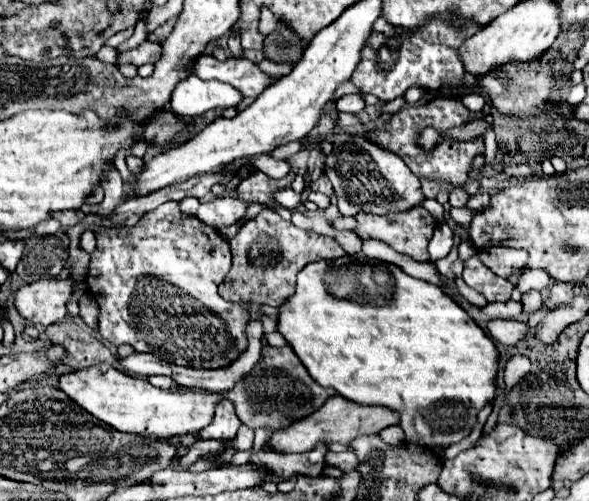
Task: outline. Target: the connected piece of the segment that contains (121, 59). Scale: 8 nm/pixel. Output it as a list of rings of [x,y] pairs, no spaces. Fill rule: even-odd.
[[[145,41],[137,49],[119,53],[117,65],[135,65],[135,67],[141,67],[141,65],[147,65],[147,63],[155,65],[159,57],[161,57],[161,45],[153,43],[153,41]]]

